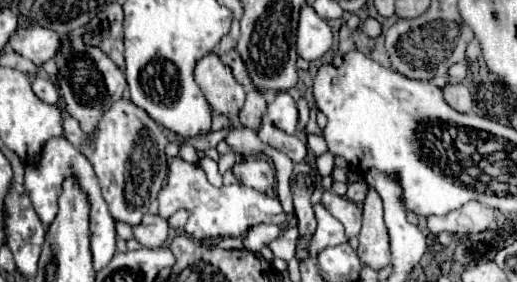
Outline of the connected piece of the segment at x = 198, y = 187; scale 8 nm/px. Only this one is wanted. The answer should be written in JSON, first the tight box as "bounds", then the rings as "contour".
{"bounds":[159,159,287,241],"contour":[[[173,159],[169,165],[167,185],[159,193],[159,215],[169,219],[169,215],[173,215],[181,207],[191,211],[185,231],[197,241],[205,237],[239,237],[257,223],[283,225],[287,221],[287,213],[281,209],[277,195],[259,193],[257,189],[245,187],[241,183],[217,189],[207,181],[205,171],[197,163],[191,165],[183,159]]]}

